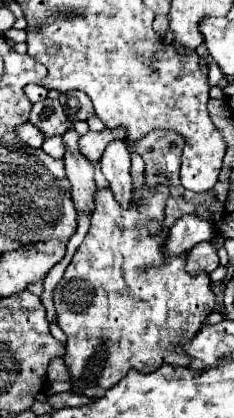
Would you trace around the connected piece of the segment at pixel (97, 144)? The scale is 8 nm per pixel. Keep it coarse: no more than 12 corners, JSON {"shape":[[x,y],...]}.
{"shape":[[126,129],[88,131],[80,137],[80,153],[100,161],[106,145],[126,139]]}

